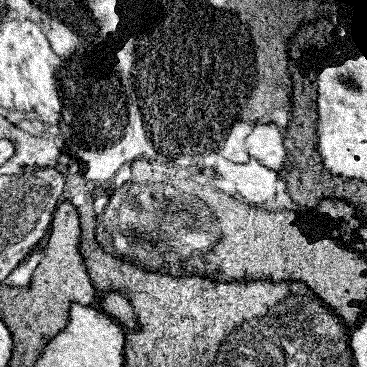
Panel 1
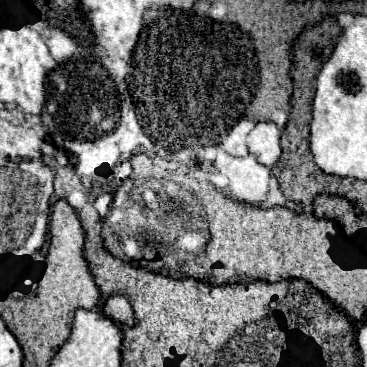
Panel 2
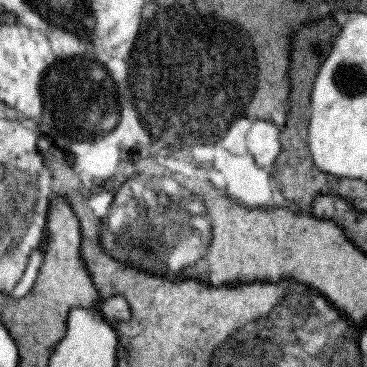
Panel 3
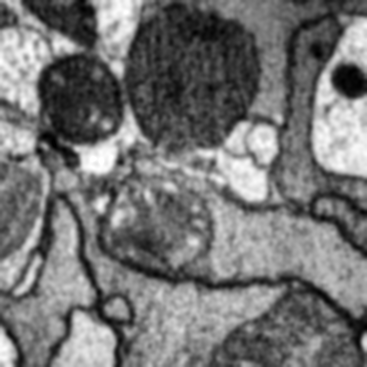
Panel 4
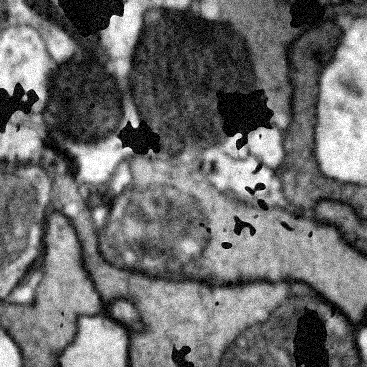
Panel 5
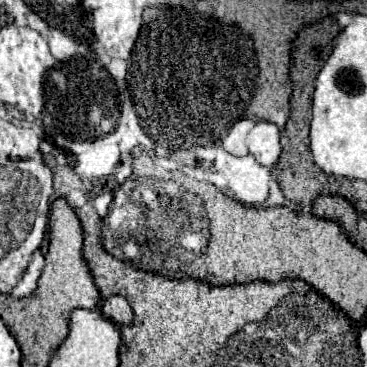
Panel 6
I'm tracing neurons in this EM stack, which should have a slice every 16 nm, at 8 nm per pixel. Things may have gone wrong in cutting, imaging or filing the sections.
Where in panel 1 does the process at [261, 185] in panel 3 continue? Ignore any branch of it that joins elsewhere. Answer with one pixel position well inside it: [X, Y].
[255, 183]

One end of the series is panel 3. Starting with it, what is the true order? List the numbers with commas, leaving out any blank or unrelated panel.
3, 4, 6, 2, 1, 5

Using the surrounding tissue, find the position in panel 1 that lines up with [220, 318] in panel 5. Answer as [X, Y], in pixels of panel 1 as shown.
[220, 312]

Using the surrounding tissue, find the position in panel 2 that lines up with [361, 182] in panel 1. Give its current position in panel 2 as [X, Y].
[355, 180]

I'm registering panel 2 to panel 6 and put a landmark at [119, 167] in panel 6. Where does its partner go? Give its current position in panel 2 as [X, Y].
[119, 167]

